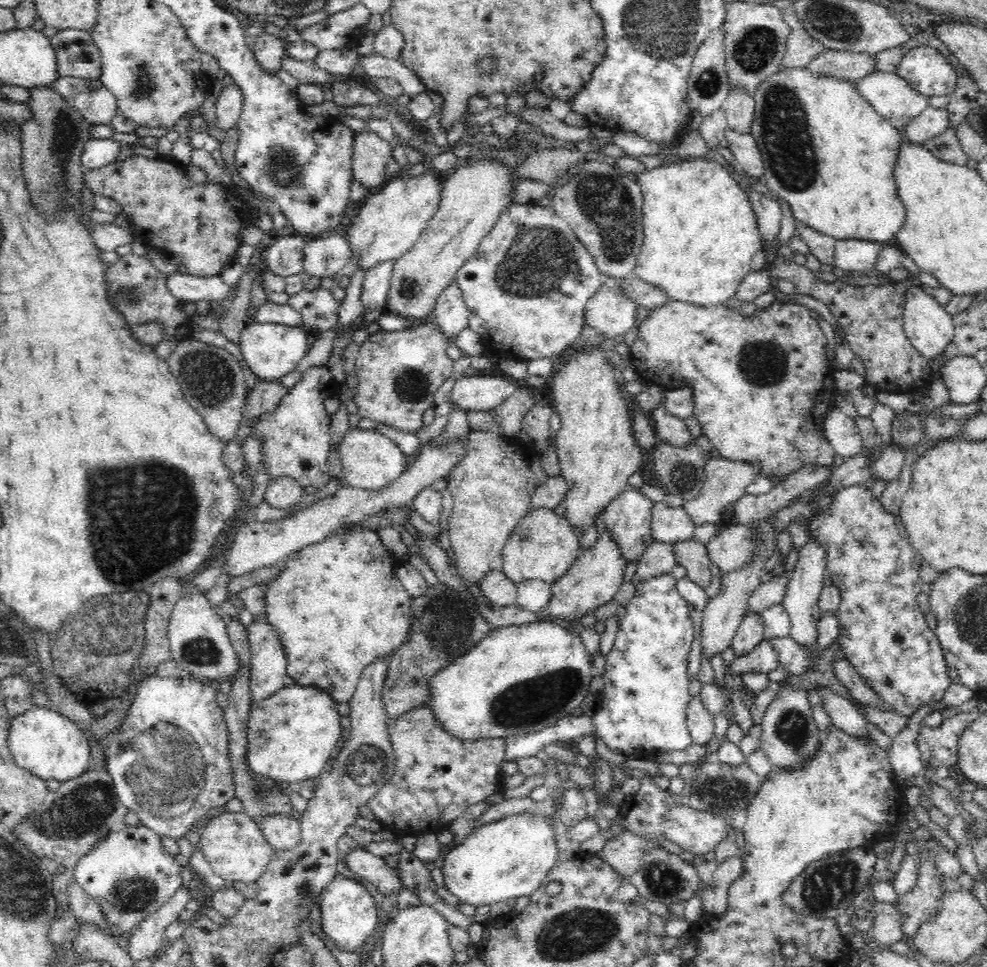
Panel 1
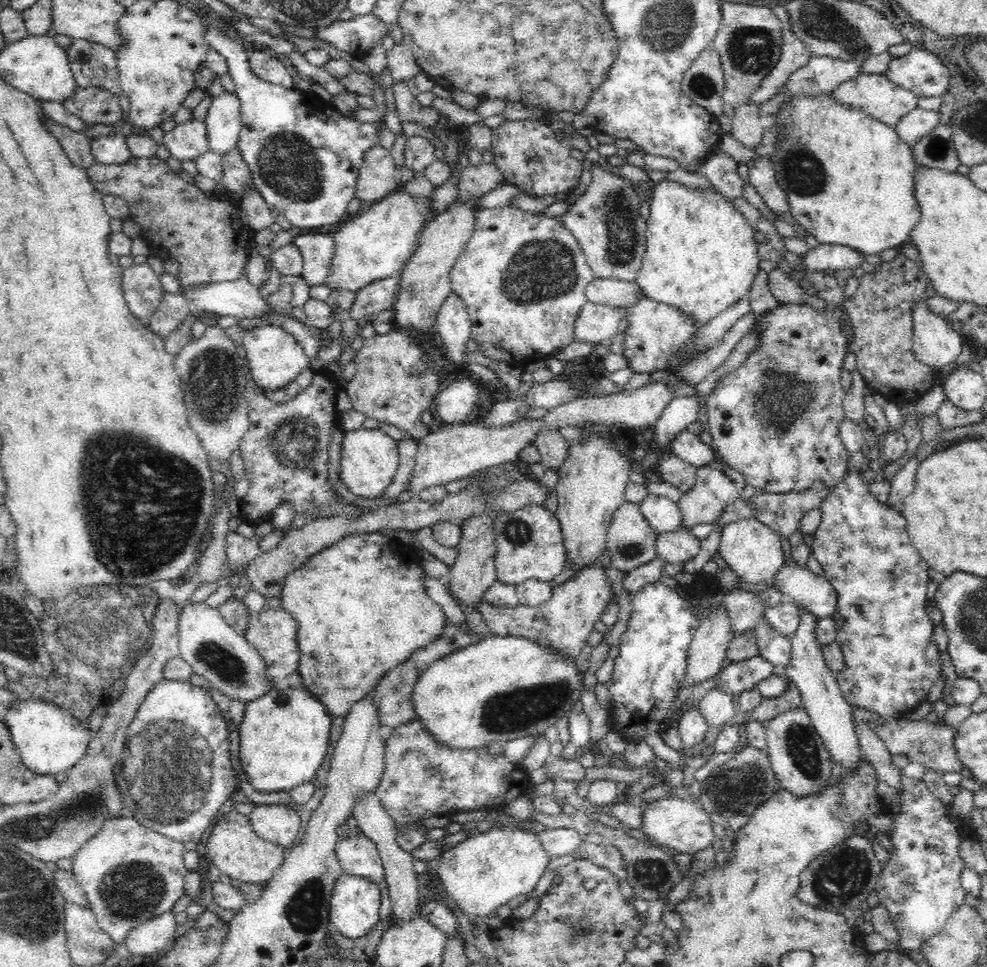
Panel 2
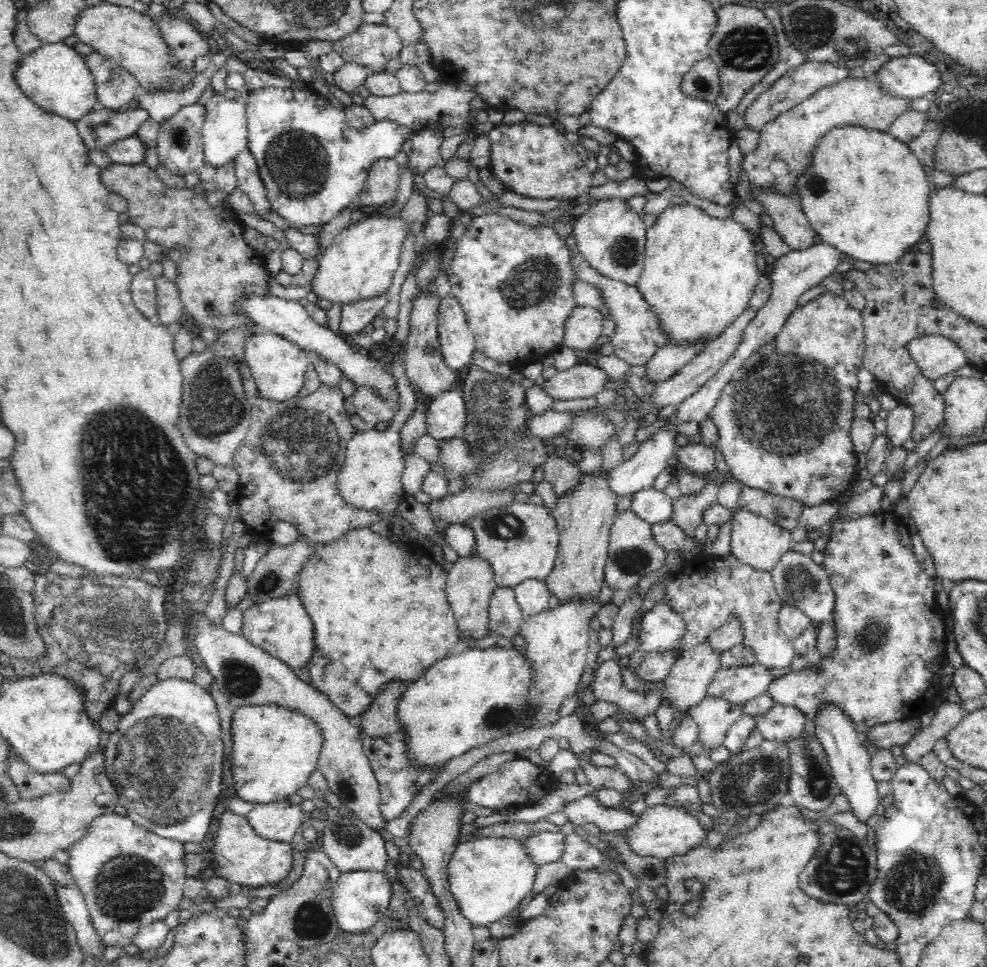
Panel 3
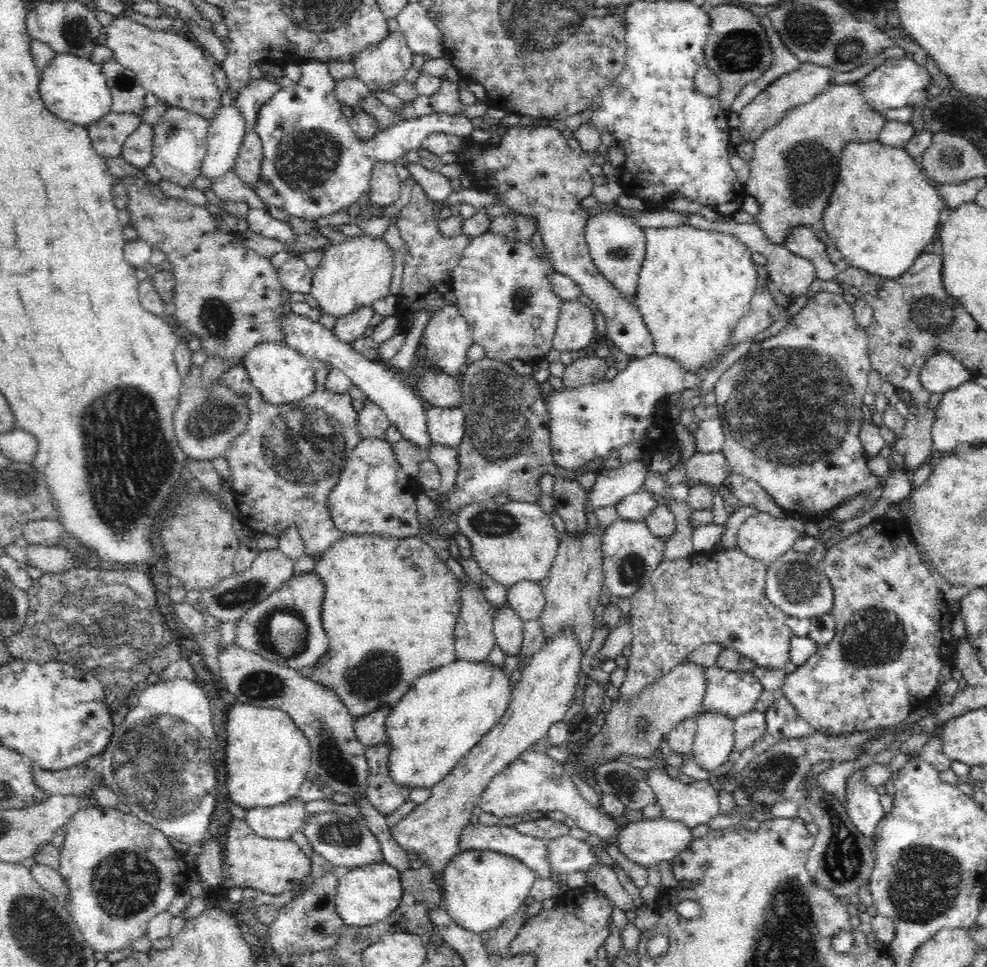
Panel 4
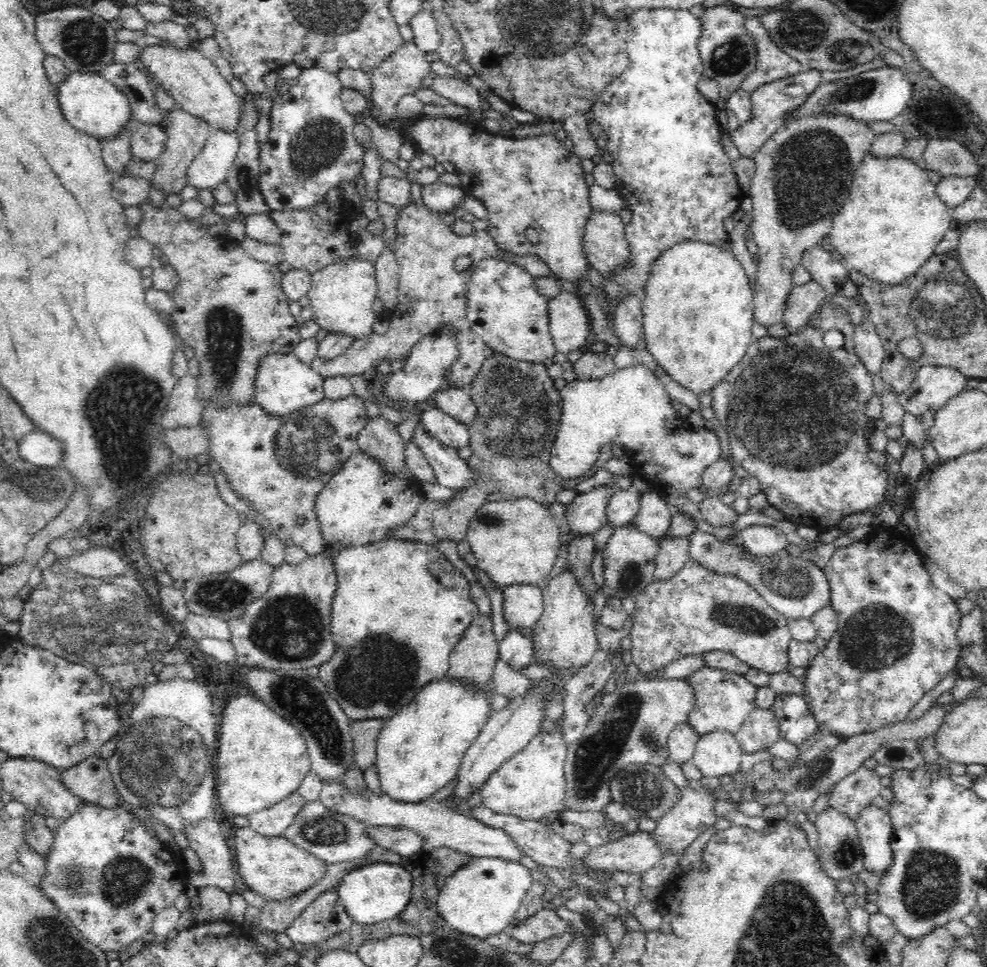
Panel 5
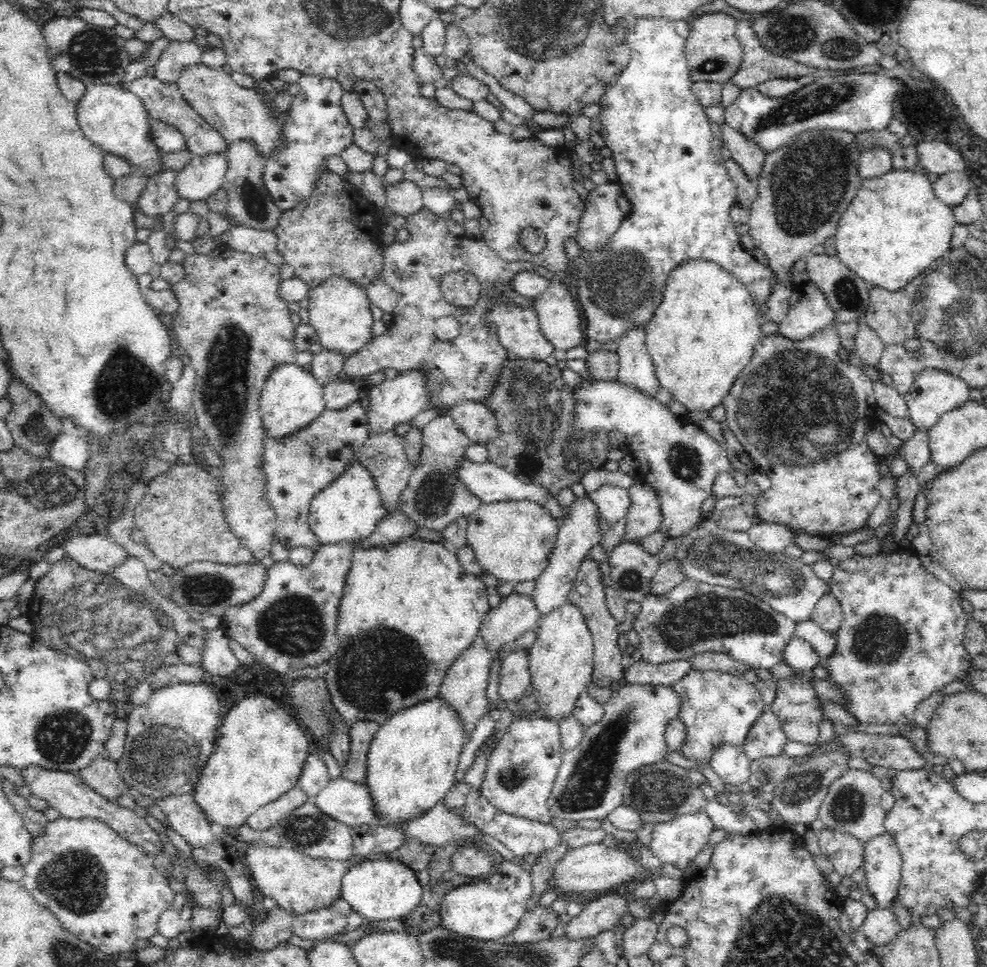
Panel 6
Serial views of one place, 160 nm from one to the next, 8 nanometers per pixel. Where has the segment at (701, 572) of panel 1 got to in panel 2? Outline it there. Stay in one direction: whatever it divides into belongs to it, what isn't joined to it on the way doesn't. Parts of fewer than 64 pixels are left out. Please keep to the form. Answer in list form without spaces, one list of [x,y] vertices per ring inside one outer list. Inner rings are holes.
[[[678,527],[665,533],[657,533],[655,545],[658,557],[673,565],[689,564],[701,552],[702,541],[692,533],[692,529]]]

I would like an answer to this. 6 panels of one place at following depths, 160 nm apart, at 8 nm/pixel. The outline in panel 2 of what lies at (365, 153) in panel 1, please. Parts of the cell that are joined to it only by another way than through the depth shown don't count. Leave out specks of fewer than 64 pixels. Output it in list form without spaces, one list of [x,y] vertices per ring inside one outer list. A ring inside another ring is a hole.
[[[380,145],[366,152],[360,173],[355,198],[362,202],[377,203],[400,188],[394,158]]]

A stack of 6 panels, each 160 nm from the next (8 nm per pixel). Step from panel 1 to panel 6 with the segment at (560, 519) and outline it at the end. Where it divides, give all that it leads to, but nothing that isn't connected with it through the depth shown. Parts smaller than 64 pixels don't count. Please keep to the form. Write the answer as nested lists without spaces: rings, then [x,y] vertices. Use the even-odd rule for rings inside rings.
[[[531,500],[482,503],[473,515],[467,518],[467,545],[488,574],[500,581],[516,584],[538,578],[546,568],[558,538],[560,523],[543,506]]]

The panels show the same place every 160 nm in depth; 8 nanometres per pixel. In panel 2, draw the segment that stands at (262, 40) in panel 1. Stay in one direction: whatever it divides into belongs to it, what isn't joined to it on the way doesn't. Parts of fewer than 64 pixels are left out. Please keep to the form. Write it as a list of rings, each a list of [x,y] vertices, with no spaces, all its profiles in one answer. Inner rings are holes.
[[[272,50],[248,51],[248,64],[256,78],[271,84],[278,84],[286,88],[292,87],[291,72],[281,63]]]

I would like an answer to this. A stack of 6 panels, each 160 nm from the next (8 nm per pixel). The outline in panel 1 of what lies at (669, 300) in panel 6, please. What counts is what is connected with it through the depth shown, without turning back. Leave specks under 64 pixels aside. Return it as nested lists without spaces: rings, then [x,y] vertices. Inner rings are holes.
[[[696,158],[646,171],[639,174],[636,181],[644,199],[644,240],[634,274],[639,280],[658,288],[671,301],[702,308],[720,307],[730,301],[750,274],[754,254],[763,248],[756,214],[737,180],[717,162]]]

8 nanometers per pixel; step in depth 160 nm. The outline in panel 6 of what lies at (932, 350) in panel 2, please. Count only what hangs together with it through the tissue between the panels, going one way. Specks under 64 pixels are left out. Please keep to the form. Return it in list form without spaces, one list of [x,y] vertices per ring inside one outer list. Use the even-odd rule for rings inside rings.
[[[926,368],[915,378],[914,384],[904,398],[907,402],[908,416],[916,429],[928,433],[937,426],[942,415],[964,406],[966,400],[969,400],[969,396],[970,387],[964,380],[937,368]]]

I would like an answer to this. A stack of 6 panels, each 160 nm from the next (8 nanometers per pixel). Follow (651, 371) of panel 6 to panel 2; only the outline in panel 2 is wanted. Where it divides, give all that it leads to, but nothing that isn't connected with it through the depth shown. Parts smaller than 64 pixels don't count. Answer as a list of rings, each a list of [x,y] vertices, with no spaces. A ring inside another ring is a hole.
[[[592,166],[591,173],[590,185],[564,214],[564,226],[572,232],[582,247],[588,266],[595,278],[634,283],[642,268],[647,242],[647,225],[640,213],[641,206],[638,194],[628,183],[624,183],[624,179],[604,170],[601,166]]]

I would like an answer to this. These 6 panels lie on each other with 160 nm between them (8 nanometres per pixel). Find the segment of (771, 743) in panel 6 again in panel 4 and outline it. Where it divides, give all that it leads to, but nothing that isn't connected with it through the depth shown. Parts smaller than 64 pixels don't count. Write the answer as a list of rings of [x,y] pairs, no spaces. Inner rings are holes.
[[[754,710],[749,714],[735,719],[733,722],[735,749],[742,751],[749,746],[754,746],[768,734],[768,721],[765,712]]]

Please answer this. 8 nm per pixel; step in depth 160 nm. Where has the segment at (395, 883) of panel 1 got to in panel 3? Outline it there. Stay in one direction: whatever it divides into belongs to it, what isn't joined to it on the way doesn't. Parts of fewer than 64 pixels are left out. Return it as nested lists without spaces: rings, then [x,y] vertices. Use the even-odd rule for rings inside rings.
[[[360,817],[327,820],[322,834],[321,851],[343,872],[383,871],[388,862],[388,854],[384,849],[386,841],[380,832],[364,823]]]

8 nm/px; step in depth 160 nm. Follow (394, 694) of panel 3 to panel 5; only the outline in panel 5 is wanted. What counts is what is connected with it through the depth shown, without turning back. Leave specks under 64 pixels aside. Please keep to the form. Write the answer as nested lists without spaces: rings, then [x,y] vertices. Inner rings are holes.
[[[372,718],[351,721],[354,766],[362,772],[375,765],[377,738],[385,720]]]

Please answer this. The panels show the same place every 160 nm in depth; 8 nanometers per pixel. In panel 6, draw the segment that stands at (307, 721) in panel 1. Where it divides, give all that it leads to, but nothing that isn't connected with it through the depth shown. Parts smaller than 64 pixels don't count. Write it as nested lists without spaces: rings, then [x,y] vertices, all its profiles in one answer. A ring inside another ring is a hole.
[[[264,696],[242,698],[236,700],[232,708],[226,708],[221,719],[220,736],[215,742],[216,748],[199,773],[193,792],[193,799],[211,824],[238,829],[247,824],[248,817],[261,806],[274,802],[297,785],[303,772],[304,762],[308,758],[308,740],[292,715],[292,712],[288,714],[284,708],[280,708],[272,698],[264,698]]]

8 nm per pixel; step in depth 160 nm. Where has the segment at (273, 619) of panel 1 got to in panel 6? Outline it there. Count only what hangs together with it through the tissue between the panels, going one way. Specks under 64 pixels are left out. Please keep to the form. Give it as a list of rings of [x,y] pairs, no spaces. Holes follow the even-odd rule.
[[[417,536],[408,537],[406,540],[389,543],[381,547],[366,548],[366,550],[356,547],[352,558],[352,568],[350,568],[350,576],[346,578],[348,582],[346,582],[344,598],[341,600],[340,618],[338,618],[337,636],[338,642],[340,642],[340,650],[330,658],[328,662],[330,670],[326,674],[325,679],[331,702],[348,724],[370,721],[381,725],[403,709],[414,707],[417,703],[429,702],[439,697],[442,681],[452,664],[463,653],[466,653],[478,639],[482,617],[491,609],[488,592],[486,592],[488,586],[480,580],[478,575],[470,574],[464,570],[464,567],[458,560],[456,551],[449,550],[446,544],[428,541]]]

